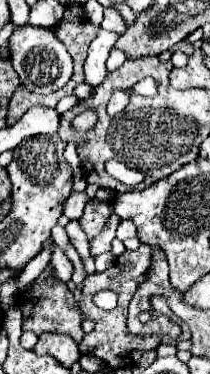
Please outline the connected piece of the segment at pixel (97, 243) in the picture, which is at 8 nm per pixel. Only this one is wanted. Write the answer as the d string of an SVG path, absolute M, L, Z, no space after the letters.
M113 214L113 216L109 218L109 222L105 224L103 232L89 242L89 250L91 250L91 256L93 256L93 258L99 256L99 254L103 254L103 252L109 252L109 250L111 250L111 240L115 238L117 226L119 226L119 216Z

